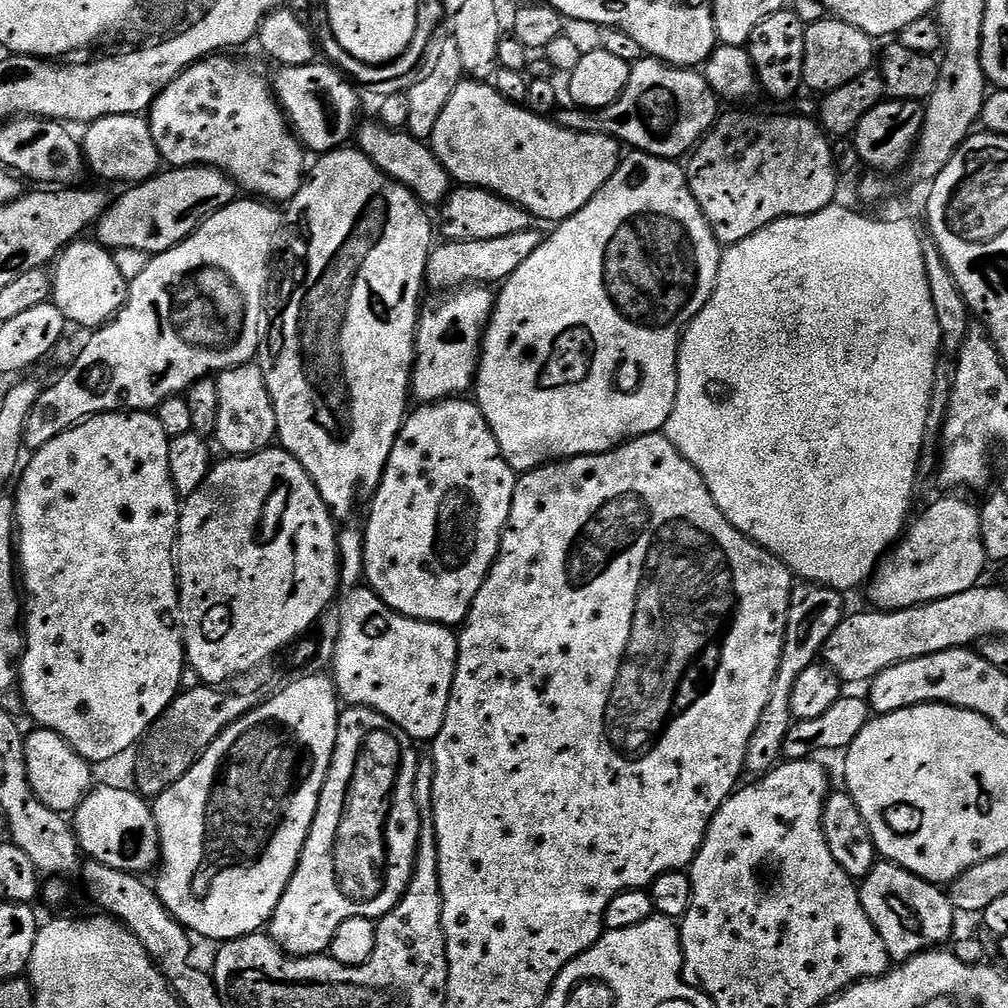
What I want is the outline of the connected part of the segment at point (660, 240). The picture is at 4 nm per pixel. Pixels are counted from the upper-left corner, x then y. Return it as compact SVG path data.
M629 151L606 186L602 186L602 190L598 190L598 194L594 194L594 198L590 198L590 202L586 202L578 214L559 221L553 227L556 229L545 235L538 250L534 250L534 254L530 254L530 258L526 258L526 262L522 262L522 266L518 266L518 270L514 270L514 274L510 274L499 285L500 292L498 288L494 296L492 317L482 333L480 364L476 368L474 381L474 402L480 407L480 413L486 418L501 454L513 472L523 474L539 468L541 464L569 460L572 456L608 452L628 440L659 433L670 418L670 410L674 410L674 398L678 394L676 355L680 353L682 329L712 297L722 255L722 246L716 241L716 235L710 230L698 202L694 202L685 169L678 165L676 160L651 156L649 152Z

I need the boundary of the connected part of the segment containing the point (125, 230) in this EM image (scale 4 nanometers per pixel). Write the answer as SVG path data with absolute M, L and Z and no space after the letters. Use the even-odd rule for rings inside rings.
M207 166L169 167L167 170L157 172L149 180L125 187L123 190L125 192L117 200L115 197L109 203L108 209L96 221L94 225L95 239L109 250L125 248L126 250L142 250L149 254L165 252L175 244L181 244L204 219L212 216L219 208L225 208L226 205L232 204L238 199L238 189L231 176L218 168Z

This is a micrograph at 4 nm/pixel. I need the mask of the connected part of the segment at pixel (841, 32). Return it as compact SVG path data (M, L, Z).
M825 18L807 25L804 30L804 41L806 42L806 58L804 59L804 88L820 92L819 94L827 94L836 88L846 86L854 78L858 78L858 74L869 71L874 64L874 56L872 60L872 44L873 37L868 36L862 30L858 30L854 26L850 26L846 22L835 18Z

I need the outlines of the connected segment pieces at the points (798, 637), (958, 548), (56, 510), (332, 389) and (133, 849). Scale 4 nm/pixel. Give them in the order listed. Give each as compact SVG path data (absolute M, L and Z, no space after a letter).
M800 582L793 587L784 645L780 655L780 669L774 678L774 686L770 690L766 710L762 710L762 718L758 718L758 726L754 726L754 734L750 734L750 746L746 746L744 767L749 773L753 772L751 774L753 777L759 778L781 763L786 734L792 729L794 723L790 710L790 694L794 694L794 682L798 682L802 670L806 670L821 659L826 638L830 638L830 634L838 630L846 615L844 600L845 597L841 593L825 584Z
M948 494L945 500L936 500L916 521L907 525L898 543L881 559L878 567L867 581L868 600L873 609L882 612L897 612L910 606L934 602L938 598L950 598L950 594L962 594L981 583L980 575L990 564L986 550L982 546L980 529L980 509L974 503L959 500L959 495Z
M101 412L99 416L91 416L88 420L74 425L70 430L58 434L58 438L48 440L41 448L35 449L29 455L32 456L29 460L27 457L26 463L18 476L20 485L17 486L16 492L14 491L14 528L18 533L18 576L22 581L22 631L24 634L24 654L21 656L18 665L18 689L24 697L26 716L27 719L33 720L33 725L48 728L54 734L58 734L83 760L87 760L96 766L106 763L107 760L114 759L115 756L122 755L123 752L130 751L132 747L133 751L147 736L149 728L159 720L160 715L172 705L172 699L181 691L180 683L186 665L186 653L184 650L184 633L180 627L180 590L178 587L178 565L174 559L174 549L176 546L176 530L180 527L182 500L181 497L177 496L176 487L170 478L169 439L166 430L162 430L162 422L158 422L158 418L152 412Z
M345 146L336 149L335 152L326 152L319 157L320 160L316 165L311 165L310 171L307 173L304 184L298 190L298 194L294 194L294 198L287 201L285 211L282 216L283 223L285 225L292 224L292 228L296 232L292 232L288 236L288 241L285 242L284 248L288 253L284 256L284 268L288 272L293 272L297 276L297 280L280 280L275 281L274 288L280 291L280 296L275 294L269 295L266 300L266 308L270 315L266 320L266 327L263 329L260 338L260 351L258 353L258 363L262 374L266 378L266 386L268 387L268 393L272 399L272 405L274 406L274 414L276 415L276 435L278 437L279 447L283 448L285 452L290 453L306 470L306 474L314 482L314 486L318 490L318 494L322 498L322 502L328 507L329 512L332 513L332 519L336 522L341 522L356 508L356 499L360 496L360 488L368 488L368 490L374 490L379 486L382 474L386 470L386 462L390 458L390 450L394 450L394 442L398 438L398 434L402 430L404 421L410 411L410 389L412 387L412 365L416 363L416 329L420 322L422 315L422 307L420 308L420 291L425 291L426 281L424 275L426 274L426 266L428 265L428 255L431 254L434 247L434 239L432 240L432 232L434 236L434 224L428 221L425 205L420 203L418 197L416 197L411 190L404 184L399 184L396 180L391 180L385 172L378 166L374 166L374 162L370 162L370 158L365 156L363 152L357 150L352 146Z
M97 783L85 794L75 812L71 813L72 832L76 836L76 845L88 860L110 866L110 870L151 873L160 858L158 826L152 813L152 804L139 792L128 788Z

